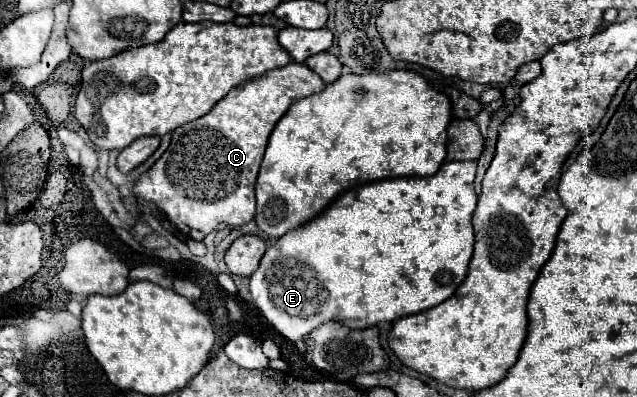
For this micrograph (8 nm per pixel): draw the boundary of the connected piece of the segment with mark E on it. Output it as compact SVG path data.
M445 162L431 178L389 178L389 180L369 182L365 186L349 188L347 192L337 196L337 200L333 200L319 216L315 216L315 220L307 220L307 224L293 228L291 232L277 238L267 248L265 256L259 262L259 268L249 278L249 288L253 294L255 306L263 312L263 316L275 326L275 330L279 334L283 334L287 340L295 342L329 320L341 322L343 326L349 326L349 328L369 328L379 322L393 322L397 318L417 314L417 312L429 310L429 308L445 302L447 298L451 298L455 294L455 290L465 280L469 260L473 254L475 236L473 236L473 226L471 226L471 214L477 204L477 194L473 188L475 168L477 168L477 162Z

